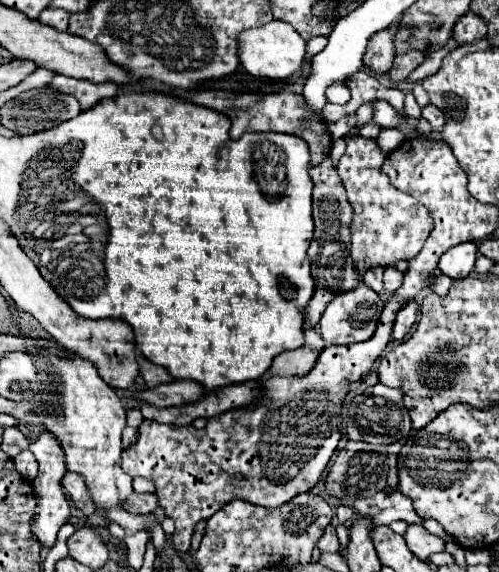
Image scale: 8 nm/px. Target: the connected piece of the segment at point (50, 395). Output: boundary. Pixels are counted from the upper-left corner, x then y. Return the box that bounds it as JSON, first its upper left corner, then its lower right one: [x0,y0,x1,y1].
[17,351,131,527]

